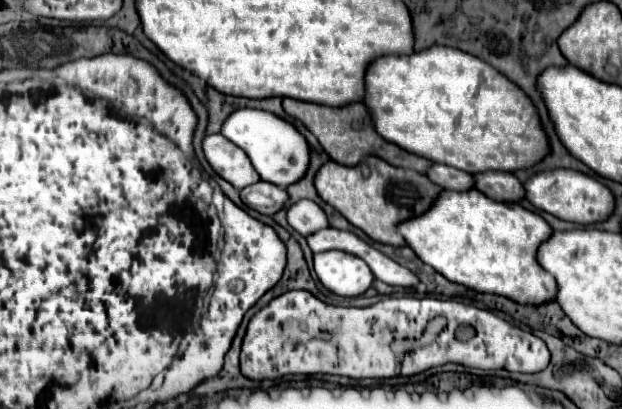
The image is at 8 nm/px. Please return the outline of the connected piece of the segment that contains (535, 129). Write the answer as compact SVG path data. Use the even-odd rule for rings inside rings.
M434 45L410 57L398 55L372 61L366 71L364 103L374 113L374 125L386 141L434 163L444 163L468 173L514 173L534 167L550 153L550 141L532 99L492 65L458 49Z

